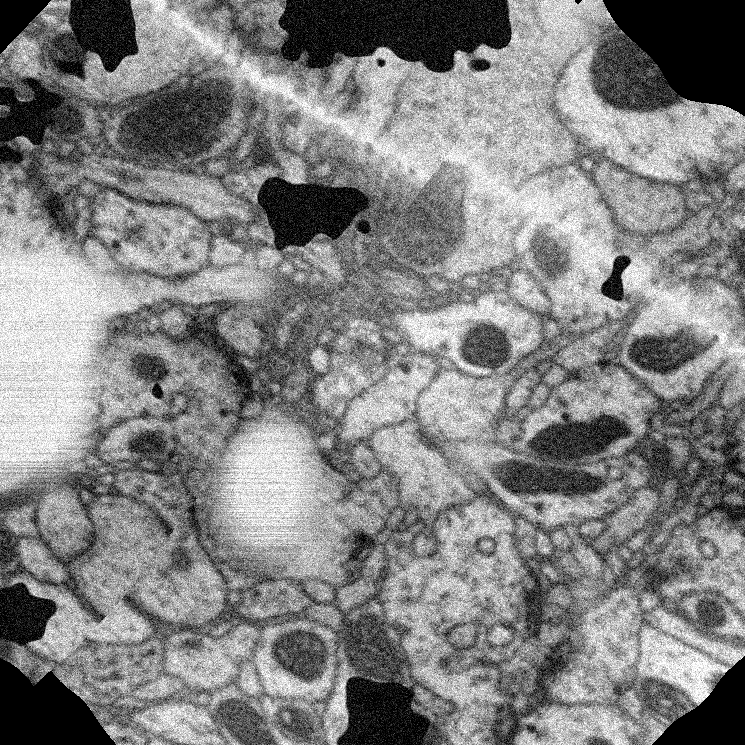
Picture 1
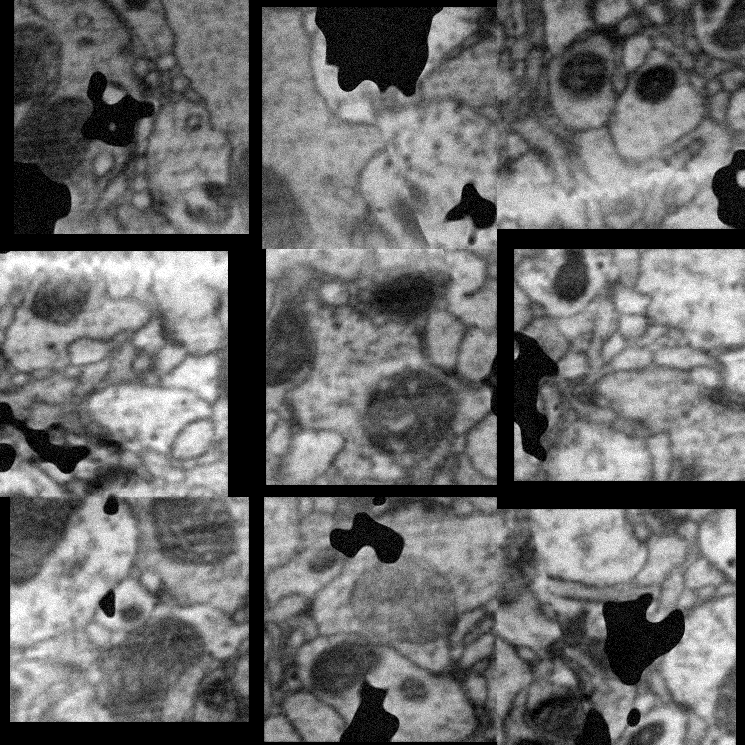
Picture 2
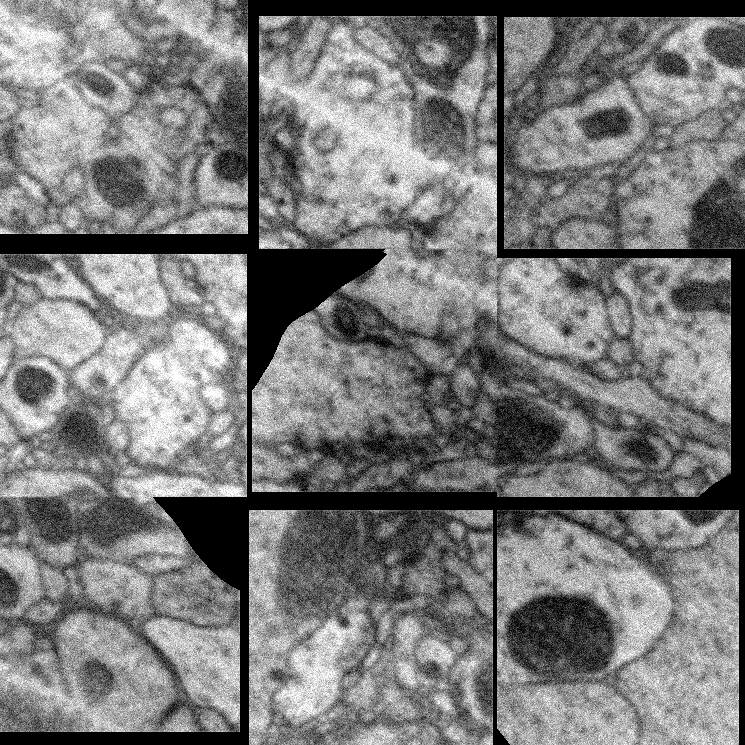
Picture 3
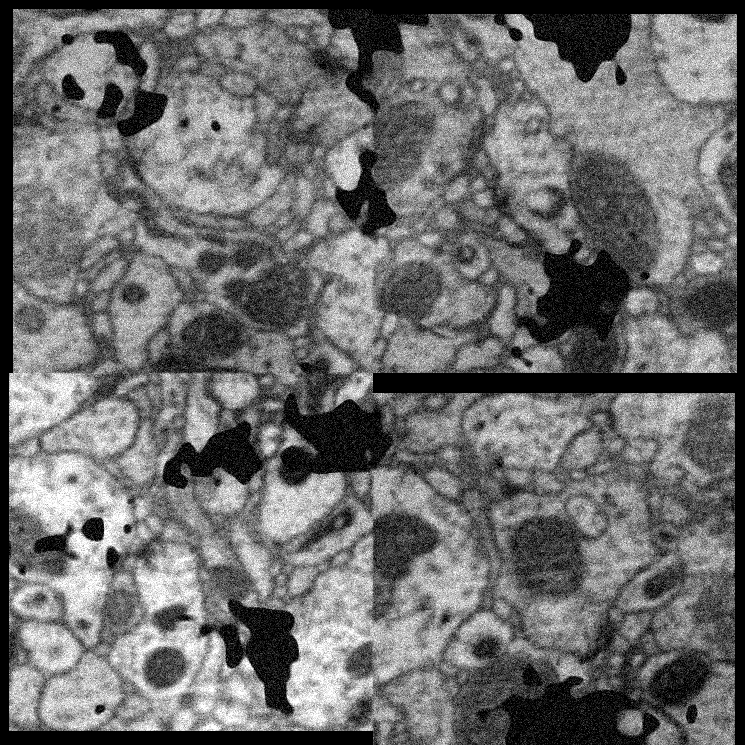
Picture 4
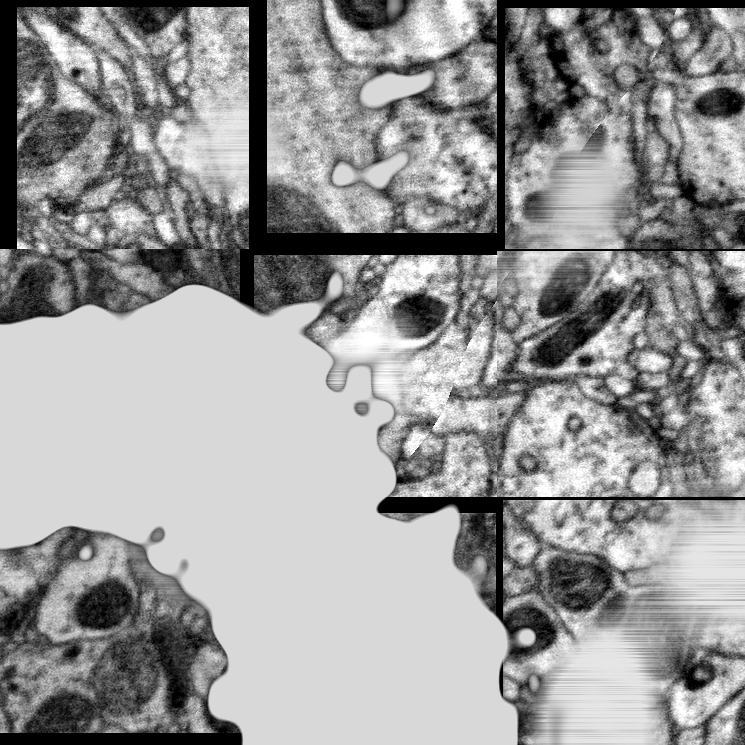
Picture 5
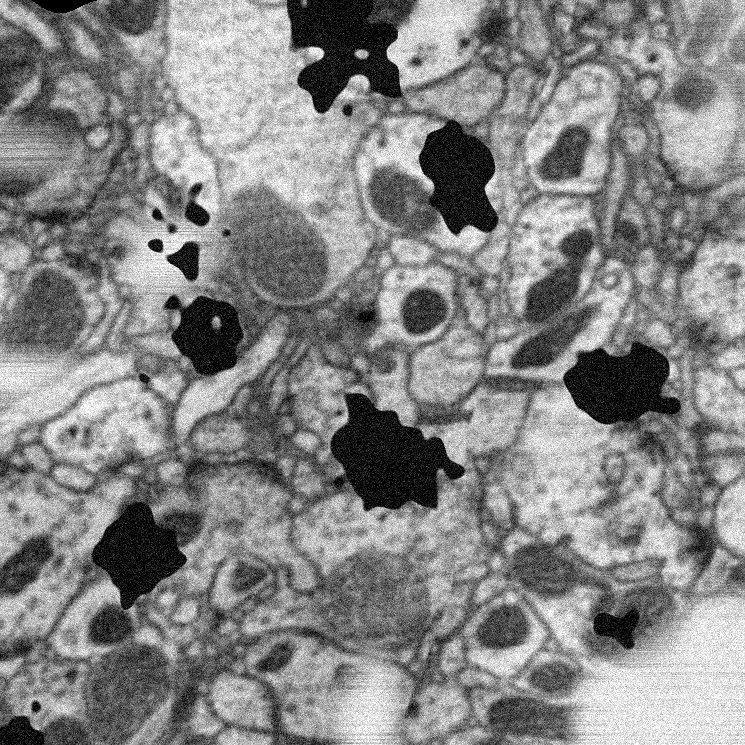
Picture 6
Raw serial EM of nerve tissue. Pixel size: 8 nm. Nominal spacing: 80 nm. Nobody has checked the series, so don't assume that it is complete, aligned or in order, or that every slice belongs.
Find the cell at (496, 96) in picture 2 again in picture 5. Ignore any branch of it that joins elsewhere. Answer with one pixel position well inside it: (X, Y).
(469, 79)

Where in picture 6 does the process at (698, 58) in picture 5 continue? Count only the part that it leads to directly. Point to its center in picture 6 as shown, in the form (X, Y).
(701, 0)

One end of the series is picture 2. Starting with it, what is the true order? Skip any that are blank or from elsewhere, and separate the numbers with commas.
2, 4, 3, 6, 1, 5

